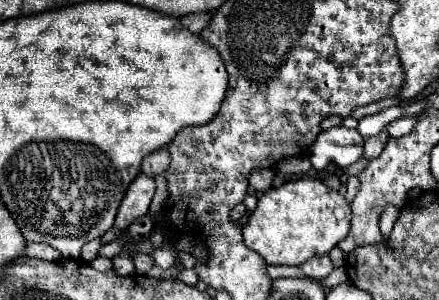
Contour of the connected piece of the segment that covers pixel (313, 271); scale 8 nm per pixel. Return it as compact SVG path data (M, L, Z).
M319 255L319 257L311 257L309 261L305 261L301 265L301 271L311 277L311 279L323 279L333 271L333 263L329 259L329 255Z

